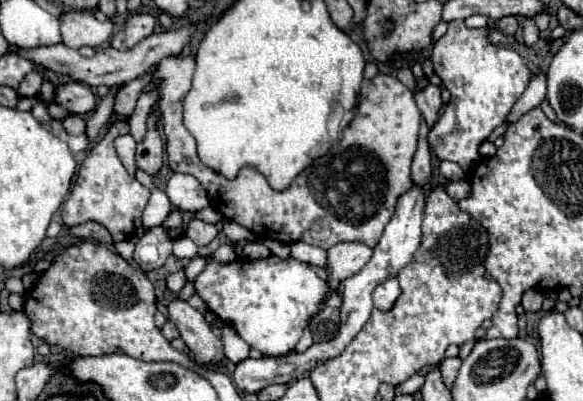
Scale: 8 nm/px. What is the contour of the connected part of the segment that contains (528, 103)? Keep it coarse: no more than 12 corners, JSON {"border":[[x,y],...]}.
{"border":[[546,73],[532,75],[506,121],[518,121],[546,97]]}

